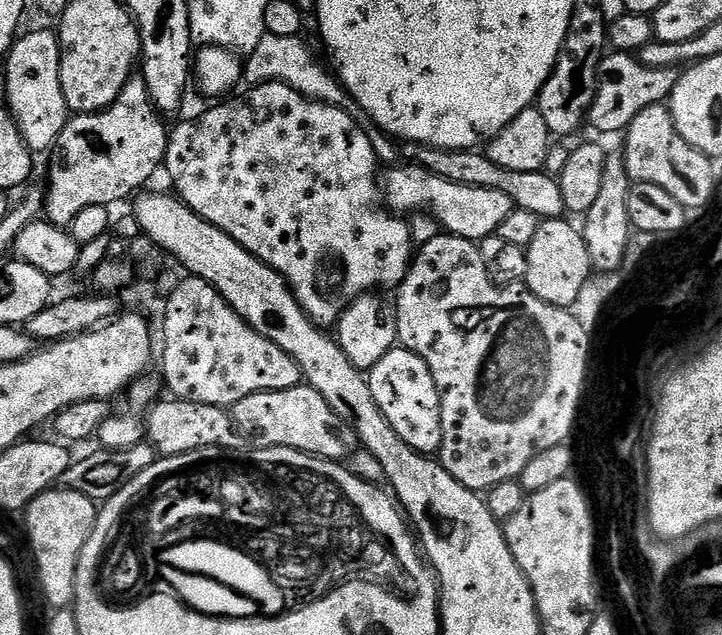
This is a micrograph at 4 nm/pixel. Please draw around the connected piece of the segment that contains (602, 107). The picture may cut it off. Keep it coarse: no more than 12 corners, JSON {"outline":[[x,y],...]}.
{"outline":[[613,51],[596,73],[587,123],[623,133],[665,103],[675,68]]}

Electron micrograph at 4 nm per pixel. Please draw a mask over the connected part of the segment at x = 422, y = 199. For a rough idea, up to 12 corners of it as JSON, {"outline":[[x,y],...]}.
{"outline":[[415,166],[382,180],[397,214],[431,214],[445,233],[497,235],[514,205]]}

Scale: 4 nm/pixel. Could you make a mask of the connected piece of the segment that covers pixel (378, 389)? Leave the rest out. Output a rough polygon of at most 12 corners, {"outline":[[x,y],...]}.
{"outline":[[397,346],[366,373],[394,434],[421,456],[442,446],[430,366]]}

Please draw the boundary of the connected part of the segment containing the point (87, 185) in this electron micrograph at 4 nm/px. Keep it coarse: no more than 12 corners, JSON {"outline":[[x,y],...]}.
{"outline":[[142,78],[56,139],[43,215],[135,197],[170,131]]}

